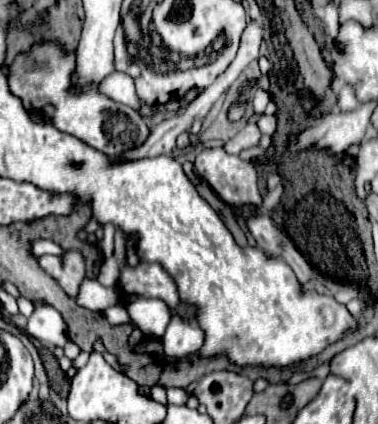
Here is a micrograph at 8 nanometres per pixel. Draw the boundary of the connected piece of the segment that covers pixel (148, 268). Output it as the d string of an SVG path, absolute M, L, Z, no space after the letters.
M139 263L133 269L123 267L119 285L123 287L123 291L133 293L133 295L161 299L165 301L171 313L177 311L177 305L179 305L177 285L159 263Z

